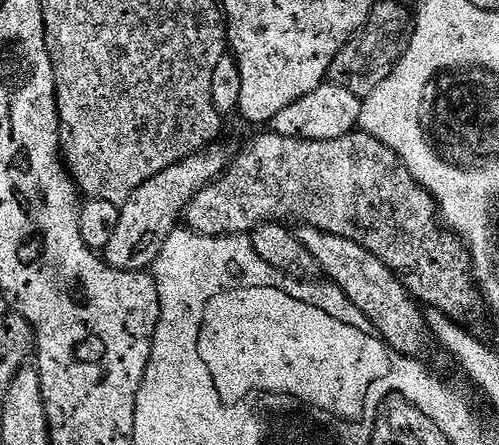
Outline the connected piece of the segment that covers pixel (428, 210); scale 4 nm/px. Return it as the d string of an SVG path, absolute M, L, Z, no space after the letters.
M359 129L353 131L351 135L338 137L334 141L306 141L305 139L282 137L275 133L267 134L254 136L252 144L237 159L235 156L229 162L227 171L219 179L213 181L206 190L198 193L198 197L194 197L194 201L190 201L190 205L184 211L182 219L191 230L197 231L200 235L239 235L251 232L259 227L261 223L276 221L281 217L285 220L301 219L299 221L301 224L317 227L319 231L325 231L326 233L341 235L358 245L362 245L370 253L374 253L374 257L381 259L404 282L405 289L411 293L413 299L419 301L425 308L430 307L428 309L433 312L440 312L461 325L467 324L467 319L475 317L476 310L482 307L482 298L477 288L477 280L474 278L472 261L467 247L451 231L442 226L441 220L438 218L436 202L432 200L432 194L409 173L406 164L389 147L382 145L382 141L378 141L373 135L368 135L365 131Z

